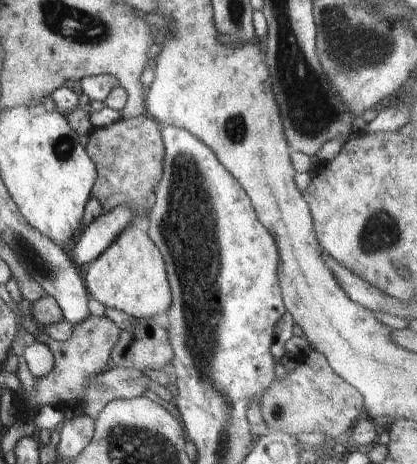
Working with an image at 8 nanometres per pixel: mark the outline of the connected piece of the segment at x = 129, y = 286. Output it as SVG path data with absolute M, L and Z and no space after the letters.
M131 225L95 260L82 269L89 295L105 307L114 307L138 319L168 313L172 291L167 281L163 257L147 233Z

